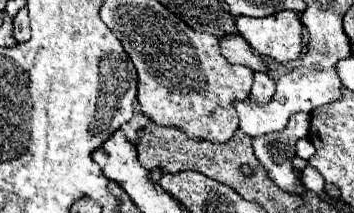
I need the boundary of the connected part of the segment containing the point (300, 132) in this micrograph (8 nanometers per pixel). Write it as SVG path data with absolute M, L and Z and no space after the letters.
M296 113L288 121L284 131L278 131L278 137L268 133L252 139L256 159L260 161L268 177L286 193L296 193L296 195L306 193L302 181L294 173L292 159L296 155L296 143L298 139L308 135L308 127L310 127L310 115Z

